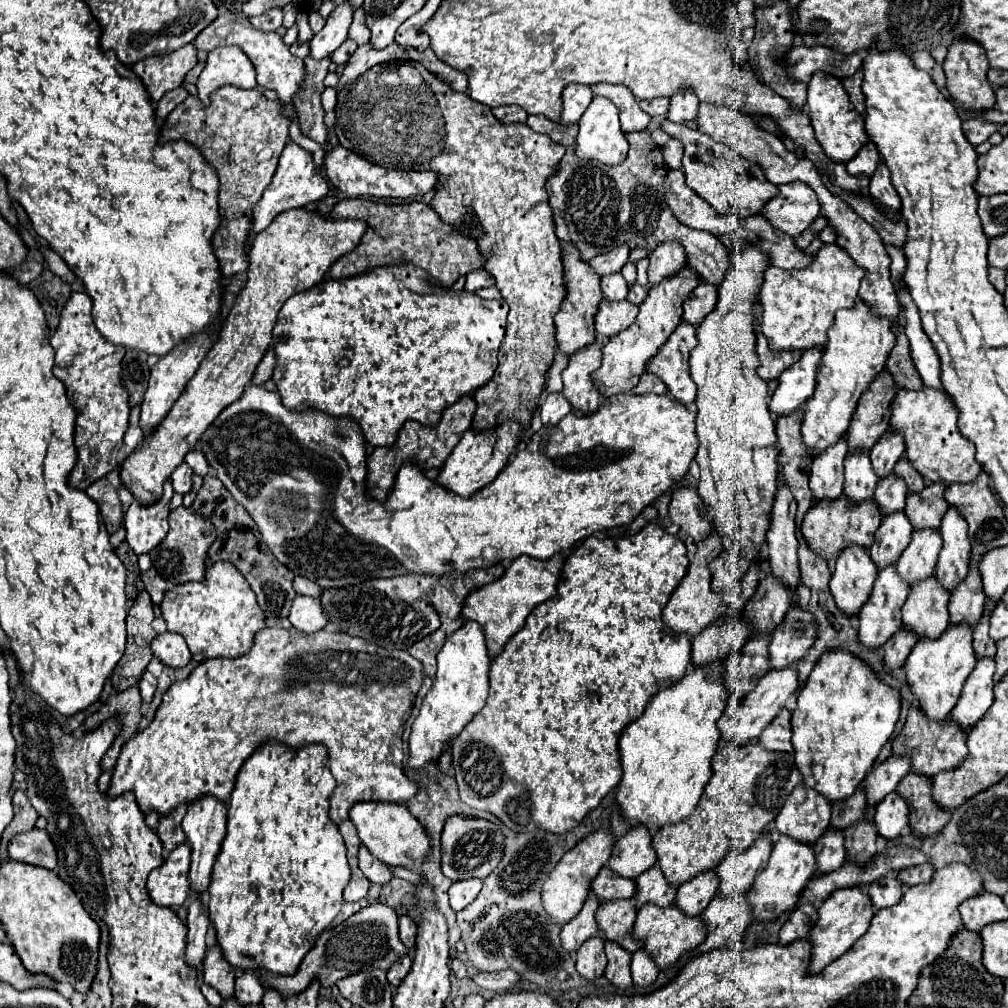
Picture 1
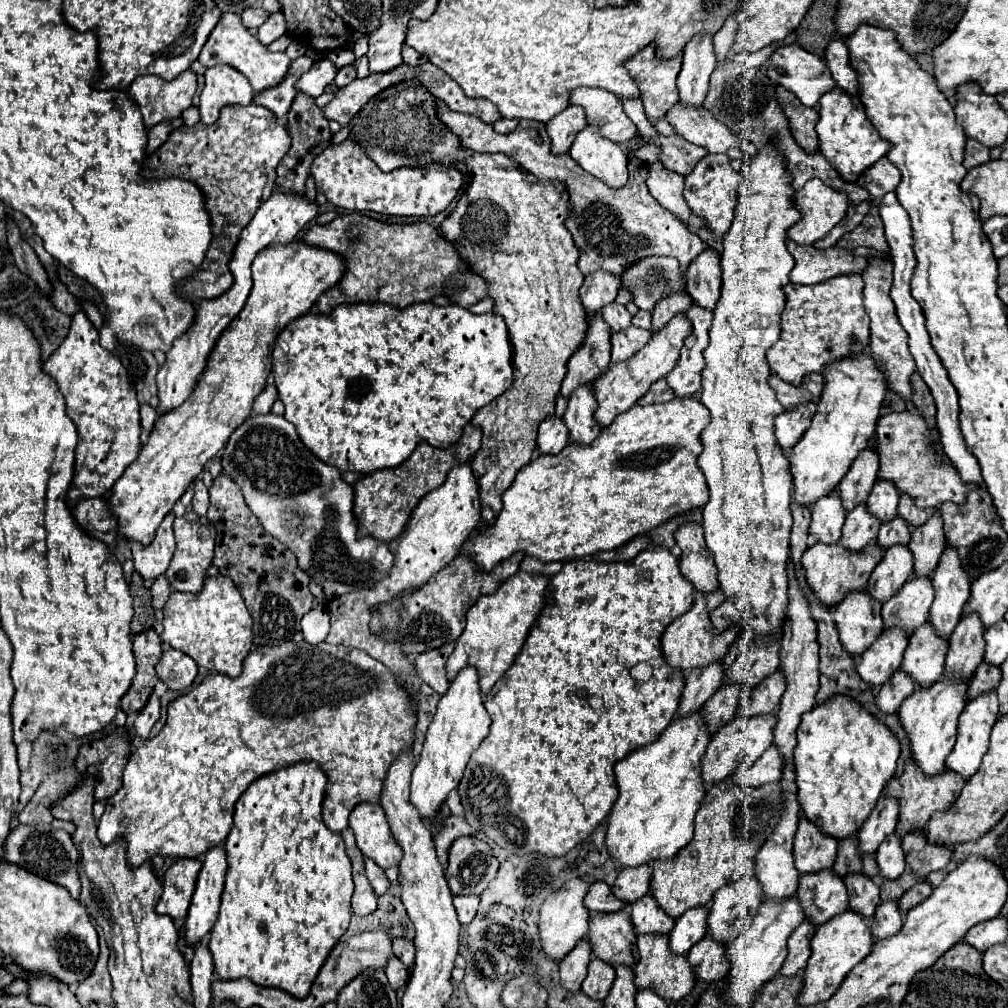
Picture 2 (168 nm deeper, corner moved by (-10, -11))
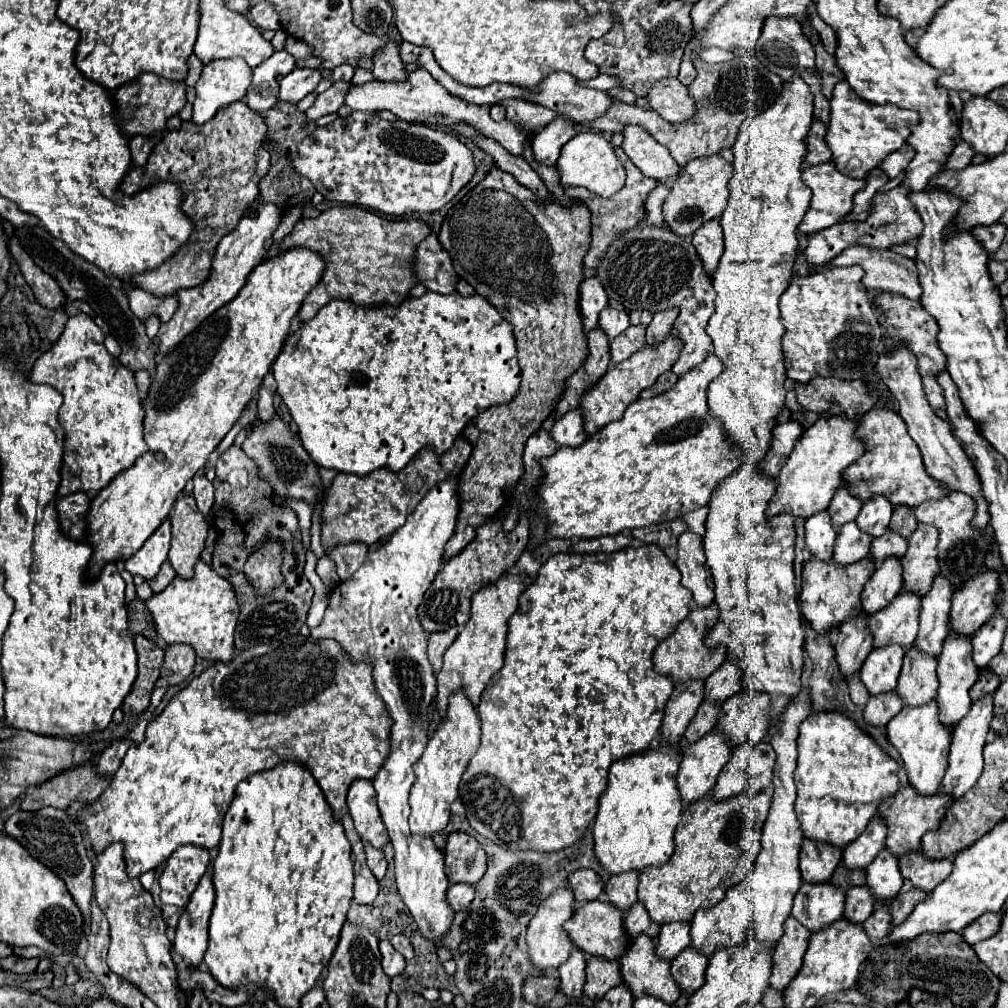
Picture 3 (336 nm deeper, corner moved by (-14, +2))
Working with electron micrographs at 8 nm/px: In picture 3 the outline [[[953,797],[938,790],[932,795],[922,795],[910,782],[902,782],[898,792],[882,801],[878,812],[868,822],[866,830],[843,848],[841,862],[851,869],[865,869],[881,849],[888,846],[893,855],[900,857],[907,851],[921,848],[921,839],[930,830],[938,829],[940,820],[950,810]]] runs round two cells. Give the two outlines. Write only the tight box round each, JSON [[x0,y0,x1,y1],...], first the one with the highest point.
[[878,782,953,857],[841,812,887,869]]

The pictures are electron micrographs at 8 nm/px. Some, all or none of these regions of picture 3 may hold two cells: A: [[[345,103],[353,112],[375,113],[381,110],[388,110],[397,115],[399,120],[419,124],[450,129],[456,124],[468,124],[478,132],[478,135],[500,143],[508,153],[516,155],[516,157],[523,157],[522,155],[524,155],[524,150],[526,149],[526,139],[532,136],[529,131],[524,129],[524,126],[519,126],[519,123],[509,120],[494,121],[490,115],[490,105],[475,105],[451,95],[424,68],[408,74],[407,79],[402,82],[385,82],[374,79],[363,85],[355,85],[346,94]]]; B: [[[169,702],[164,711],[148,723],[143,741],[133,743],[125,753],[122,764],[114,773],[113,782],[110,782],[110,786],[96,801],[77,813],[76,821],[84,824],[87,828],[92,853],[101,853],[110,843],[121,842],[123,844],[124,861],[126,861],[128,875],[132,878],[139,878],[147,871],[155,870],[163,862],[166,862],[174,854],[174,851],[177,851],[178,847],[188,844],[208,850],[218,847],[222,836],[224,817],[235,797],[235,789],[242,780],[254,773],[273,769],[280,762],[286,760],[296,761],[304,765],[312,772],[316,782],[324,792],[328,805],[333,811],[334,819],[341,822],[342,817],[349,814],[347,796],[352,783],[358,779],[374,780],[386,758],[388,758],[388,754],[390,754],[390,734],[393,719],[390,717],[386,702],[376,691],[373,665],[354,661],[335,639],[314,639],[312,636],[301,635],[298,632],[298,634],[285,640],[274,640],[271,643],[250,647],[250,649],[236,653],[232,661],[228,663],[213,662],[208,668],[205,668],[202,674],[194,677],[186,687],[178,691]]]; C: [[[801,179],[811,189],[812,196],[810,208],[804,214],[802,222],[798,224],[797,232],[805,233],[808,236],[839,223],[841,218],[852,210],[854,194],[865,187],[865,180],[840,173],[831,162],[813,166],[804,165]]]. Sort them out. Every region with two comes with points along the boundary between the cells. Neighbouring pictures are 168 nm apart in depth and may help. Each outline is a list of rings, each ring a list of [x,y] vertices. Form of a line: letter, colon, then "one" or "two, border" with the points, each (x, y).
A: one
B: one
C: one

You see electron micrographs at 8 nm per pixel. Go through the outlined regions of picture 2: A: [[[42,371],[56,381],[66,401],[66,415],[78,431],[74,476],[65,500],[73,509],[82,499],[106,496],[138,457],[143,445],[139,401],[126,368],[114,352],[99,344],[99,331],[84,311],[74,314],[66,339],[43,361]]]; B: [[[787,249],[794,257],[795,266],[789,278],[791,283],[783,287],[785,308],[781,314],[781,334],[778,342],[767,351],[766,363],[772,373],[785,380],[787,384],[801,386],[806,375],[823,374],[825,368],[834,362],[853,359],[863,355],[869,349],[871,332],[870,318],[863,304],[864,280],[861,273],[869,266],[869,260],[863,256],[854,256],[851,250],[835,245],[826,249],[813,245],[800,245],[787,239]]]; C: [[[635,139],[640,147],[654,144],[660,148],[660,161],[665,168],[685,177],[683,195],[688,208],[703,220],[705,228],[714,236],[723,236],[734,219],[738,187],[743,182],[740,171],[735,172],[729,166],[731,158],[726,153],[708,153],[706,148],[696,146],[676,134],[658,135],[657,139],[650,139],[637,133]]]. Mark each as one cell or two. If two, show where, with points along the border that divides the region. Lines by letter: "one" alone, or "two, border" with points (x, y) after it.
A: one
B: two, border (860, 274), (836, 275), (814, 284), (791, 283)
C: two, border (708, 153), (695, 165), (684, 176)

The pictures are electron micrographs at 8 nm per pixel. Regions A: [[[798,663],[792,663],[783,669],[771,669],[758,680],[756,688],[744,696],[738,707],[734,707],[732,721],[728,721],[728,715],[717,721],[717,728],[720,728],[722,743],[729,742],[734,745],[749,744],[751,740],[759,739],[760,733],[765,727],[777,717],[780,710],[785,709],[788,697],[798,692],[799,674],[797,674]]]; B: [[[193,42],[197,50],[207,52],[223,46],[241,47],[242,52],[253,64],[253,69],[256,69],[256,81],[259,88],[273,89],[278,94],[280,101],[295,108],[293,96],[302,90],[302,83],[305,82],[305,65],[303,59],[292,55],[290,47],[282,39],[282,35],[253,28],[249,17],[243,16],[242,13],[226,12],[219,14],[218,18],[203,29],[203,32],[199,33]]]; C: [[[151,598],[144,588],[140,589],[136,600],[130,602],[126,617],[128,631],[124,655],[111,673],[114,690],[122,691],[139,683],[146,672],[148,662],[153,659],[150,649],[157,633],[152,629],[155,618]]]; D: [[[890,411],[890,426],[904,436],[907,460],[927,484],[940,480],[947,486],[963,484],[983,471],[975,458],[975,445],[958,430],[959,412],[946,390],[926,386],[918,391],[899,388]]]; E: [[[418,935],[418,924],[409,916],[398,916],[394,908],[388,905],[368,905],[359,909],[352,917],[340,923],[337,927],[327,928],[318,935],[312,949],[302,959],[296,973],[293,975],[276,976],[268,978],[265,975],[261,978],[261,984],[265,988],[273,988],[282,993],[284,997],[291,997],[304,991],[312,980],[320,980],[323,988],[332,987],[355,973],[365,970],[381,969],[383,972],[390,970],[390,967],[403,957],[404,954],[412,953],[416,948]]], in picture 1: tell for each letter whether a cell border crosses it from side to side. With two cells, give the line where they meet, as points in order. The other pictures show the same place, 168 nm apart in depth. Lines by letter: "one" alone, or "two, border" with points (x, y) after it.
A: one
B: one
C: one
D: one
E: two, border (399, 916), (399, 939), (408, 949)

